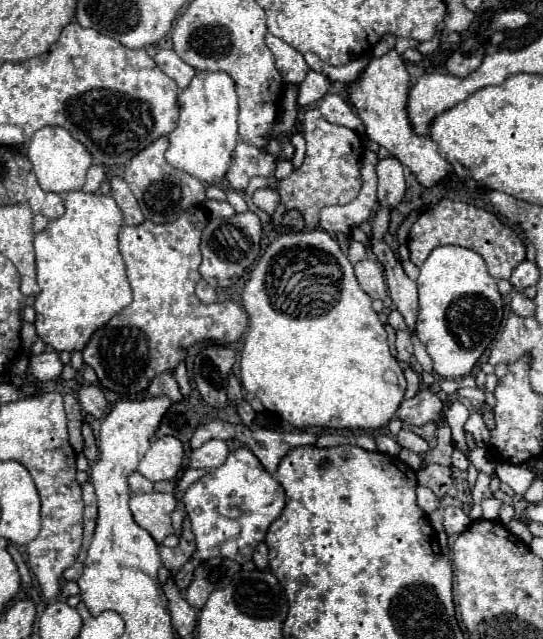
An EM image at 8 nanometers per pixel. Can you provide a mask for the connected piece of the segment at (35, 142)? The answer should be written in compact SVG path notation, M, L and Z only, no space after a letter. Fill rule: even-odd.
M45 126L37 130L27 142L27 158L33 164L33 172L41 188L45 192L57 192L57 194L81 190L85 184L85 174L91 166L89 150L61 126Z

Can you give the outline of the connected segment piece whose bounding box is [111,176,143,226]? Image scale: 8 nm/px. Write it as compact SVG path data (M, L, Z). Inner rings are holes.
M113 176L111 178L111 196L115 198L117 206L121 208L123 212L123 222L125 224L141 224L143 222L143 214L139 210L139 202L137 198L131 194L127 182L121 178L121 176Z

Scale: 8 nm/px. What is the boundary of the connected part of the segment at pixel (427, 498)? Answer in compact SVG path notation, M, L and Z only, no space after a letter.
M417 486L417 500L419 506L425 510L425 514L431 514L439 506L439 498L427 486Z

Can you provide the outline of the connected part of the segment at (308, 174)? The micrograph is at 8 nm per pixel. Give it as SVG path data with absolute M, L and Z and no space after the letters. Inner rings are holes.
M311 108L305 112L303 122L303 136L307 142L307 154L301 164L289 178L275 182L275 178L251 178L247 190L243 190L247 196L251 196L257 188L263 186L275 186L281 194L281 202L285 204L285 213L295 209L299 210L305 218L308 229L316 229L319 222L319 210L323 206L331 204L349 204L357 198L361 190L361 176L359 176L359 158L363 156L363 144L361 138L345 128L327 122L317 108ZM361 154L361 156L359 156Z

